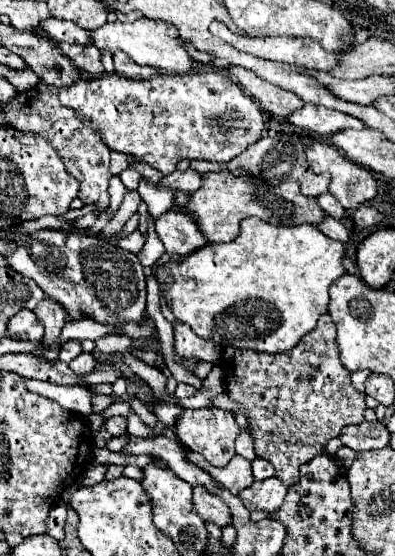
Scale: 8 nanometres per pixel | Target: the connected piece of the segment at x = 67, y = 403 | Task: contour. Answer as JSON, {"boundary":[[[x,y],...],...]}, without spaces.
{"boundary":[[[26,379],[26,387],[34,393],[40,393],[44,397],[58,401],[64,409],[70,409],[74,413],[82,413],[82,415],[92,413],[90,391],[86,387],[56,387],[56,385],[34,381],[34,379]]]}

